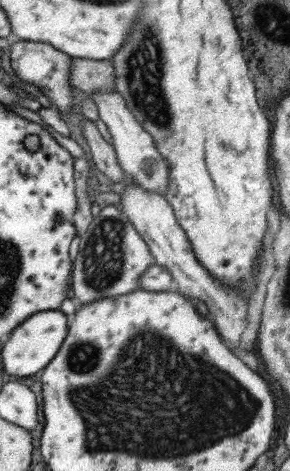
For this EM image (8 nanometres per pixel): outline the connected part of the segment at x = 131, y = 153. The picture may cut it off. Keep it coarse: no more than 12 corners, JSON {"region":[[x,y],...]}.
{"region":[[93,93],[127,180],[164,197],[169,167],[118,93]]}

